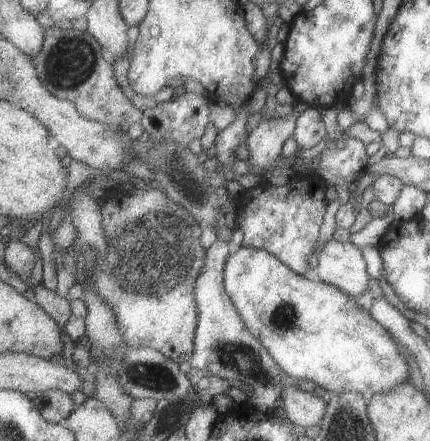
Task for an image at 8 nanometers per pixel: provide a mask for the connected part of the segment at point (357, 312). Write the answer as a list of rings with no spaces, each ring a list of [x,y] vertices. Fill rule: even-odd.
[[[241,247],[230,254],[223,273],[226,293],[248,331],[272,356],[282,371],[296,380],[310,380],[326,393],[340,395],[344,391],[358,392],[367,404],[378,394],[391,392],[408,383],[410,366],[398,349],[394,338],[374,318],[356,304],[356,298],[333,285],[309,281],[293,272],[266,250]]]

